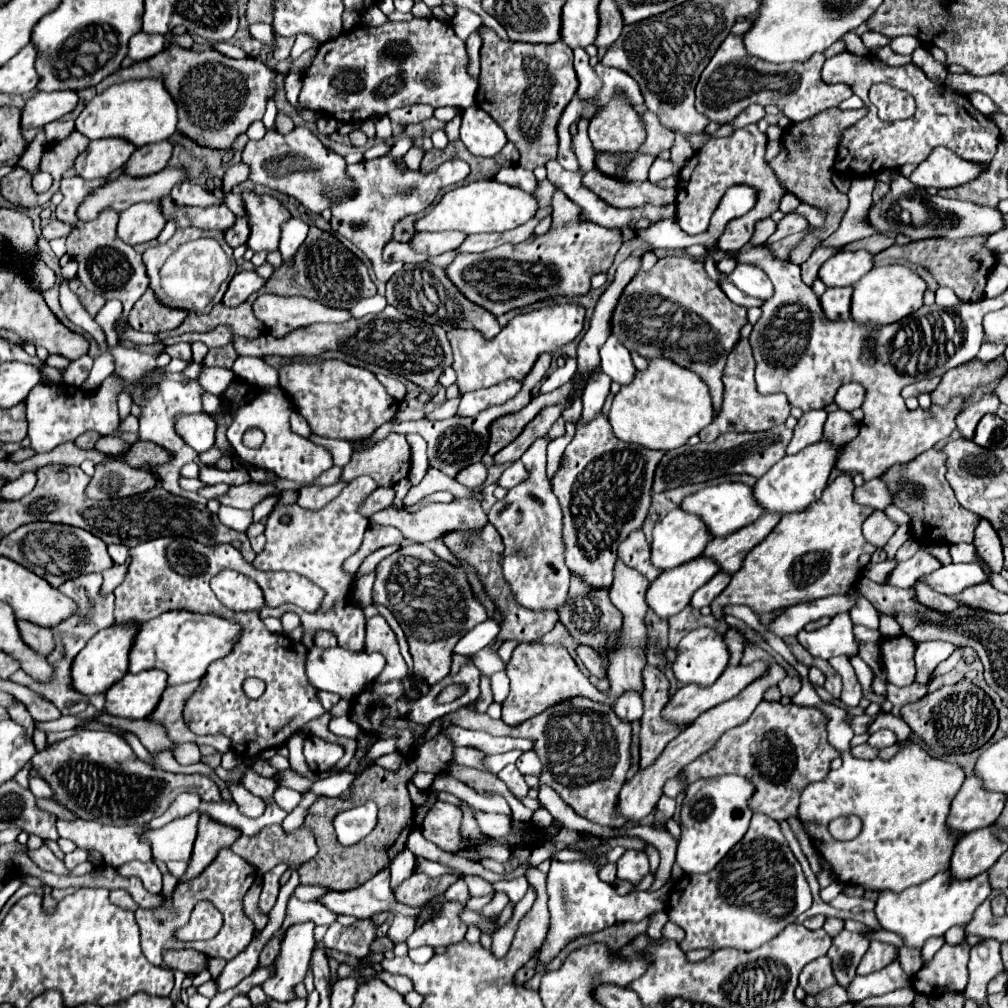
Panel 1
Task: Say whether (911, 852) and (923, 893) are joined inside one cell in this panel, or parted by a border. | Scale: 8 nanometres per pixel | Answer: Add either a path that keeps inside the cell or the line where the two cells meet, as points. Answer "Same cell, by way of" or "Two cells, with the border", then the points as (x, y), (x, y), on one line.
Two cells, with the border (880, 893), (883, 891), (903, 892), (906, 888), (923, 884), (926, 880), (930, 880), (932, 876), (949, 869)

